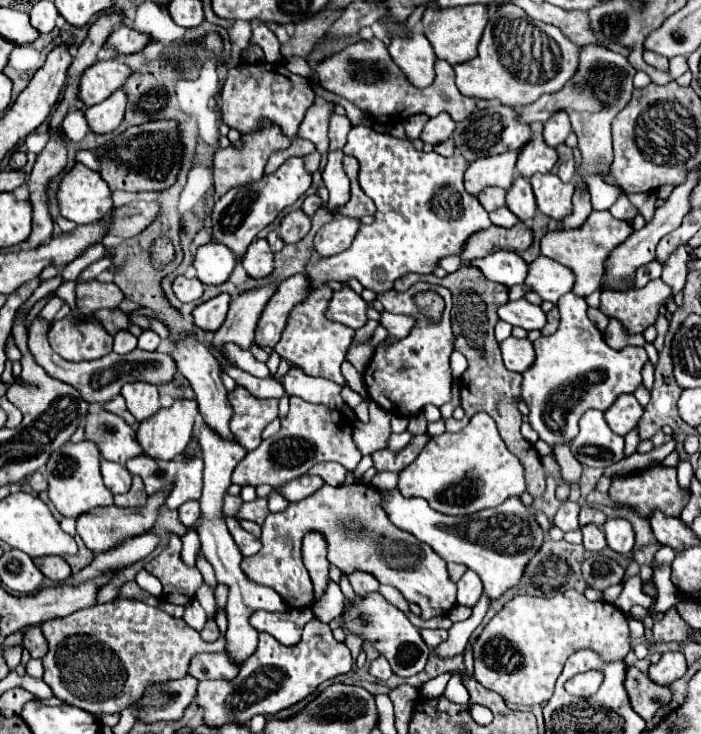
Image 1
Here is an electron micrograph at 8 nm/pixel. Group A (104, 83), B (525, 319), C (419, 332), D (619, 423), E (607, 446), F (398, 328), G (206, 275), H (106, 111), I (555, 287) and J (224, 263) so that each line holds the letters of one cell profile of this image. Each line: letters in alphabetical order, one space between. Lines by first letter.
A
B
C
D
E
F
G J
H
I

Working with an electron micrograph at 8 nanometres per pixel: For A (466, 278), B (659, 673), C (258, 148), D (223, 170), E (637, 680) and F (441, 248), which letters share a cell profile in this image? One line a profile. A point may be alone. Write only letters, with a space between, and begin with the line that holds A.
A
B
C D
E
F

